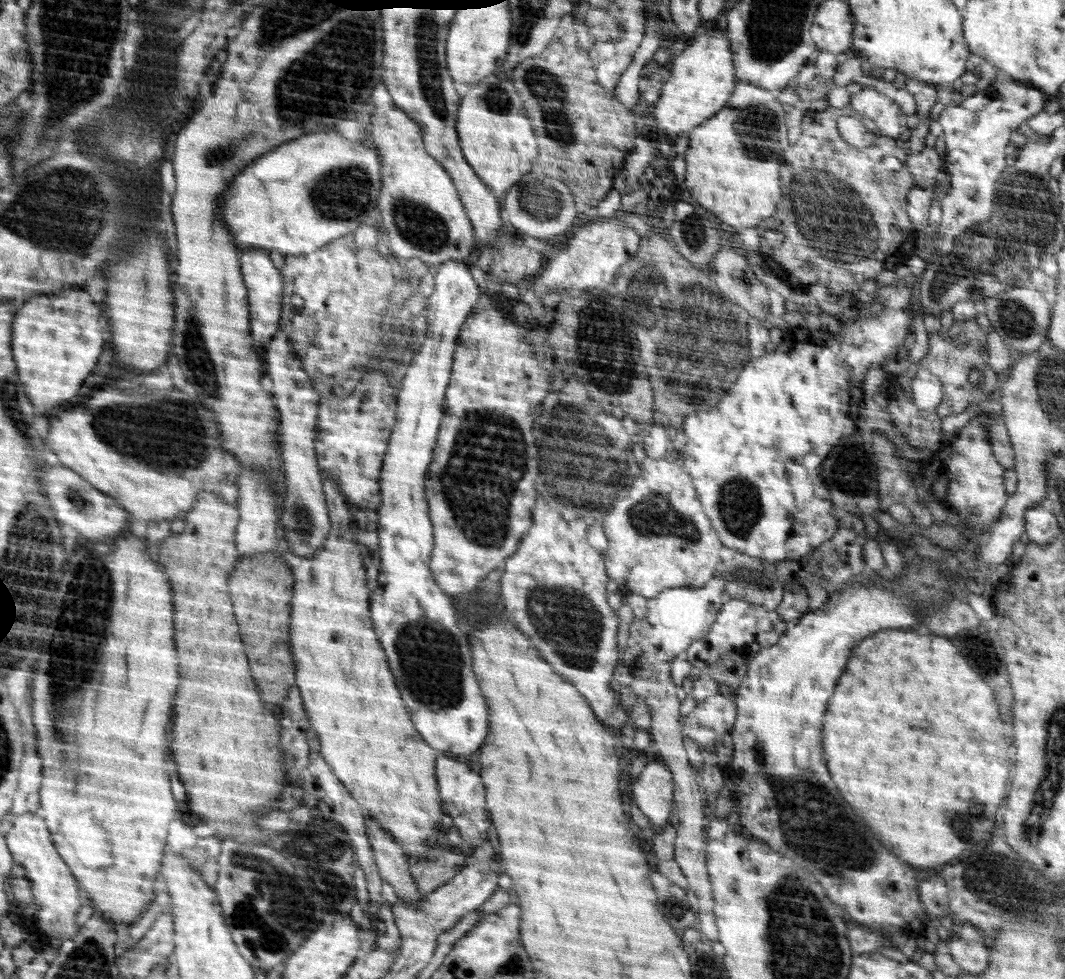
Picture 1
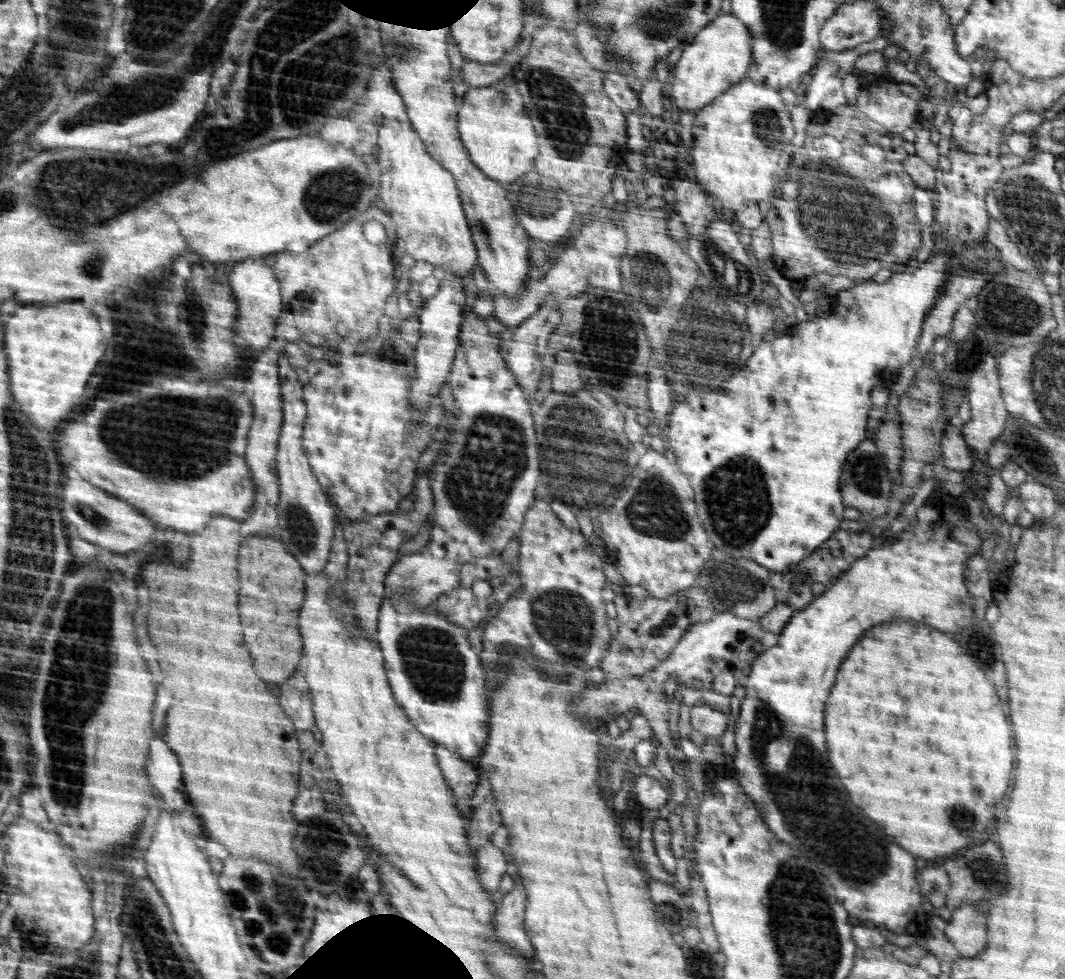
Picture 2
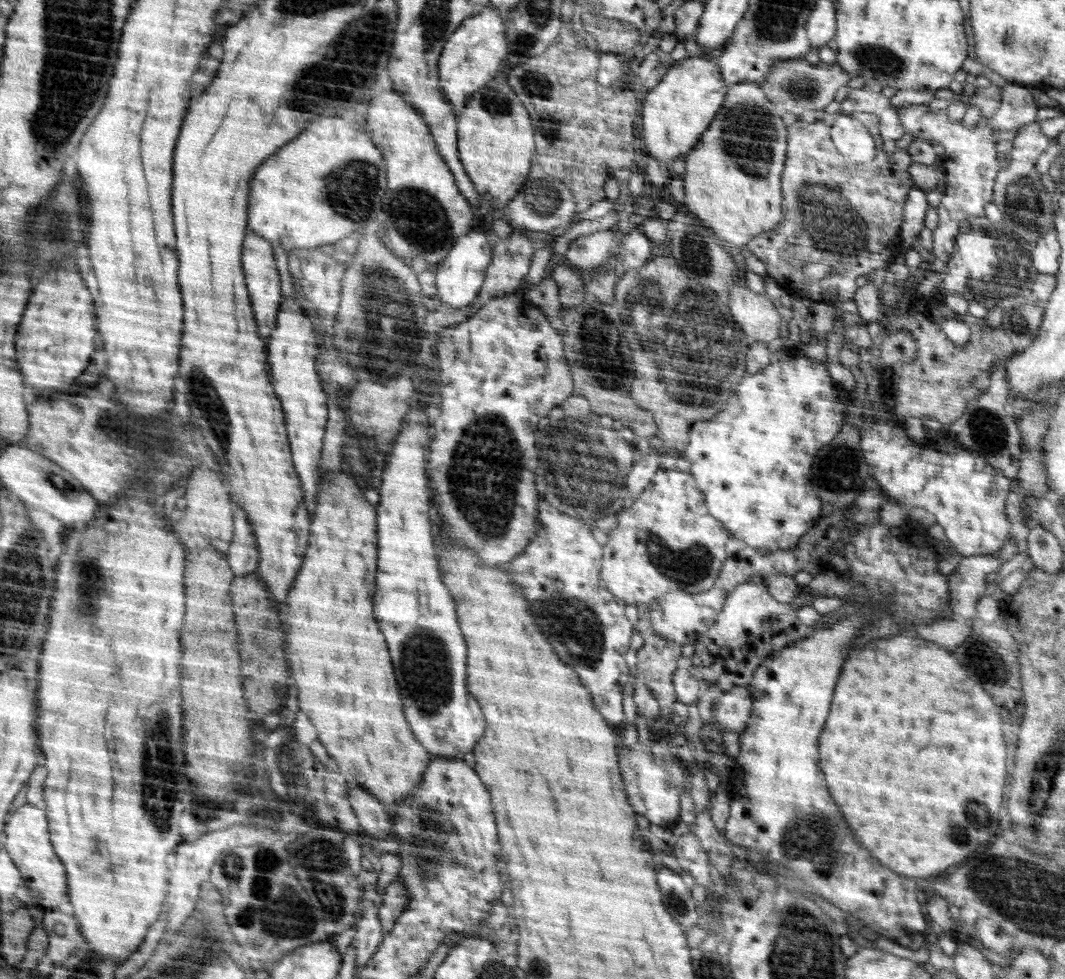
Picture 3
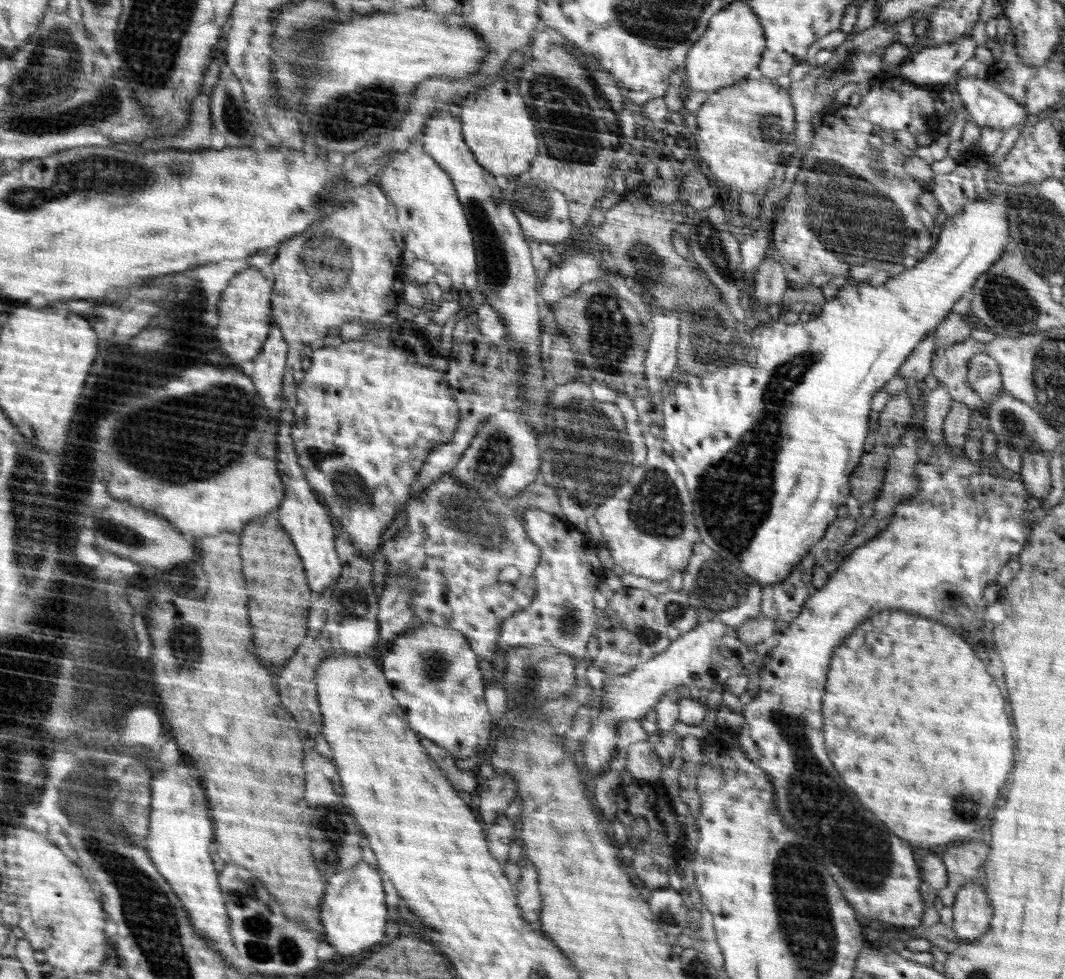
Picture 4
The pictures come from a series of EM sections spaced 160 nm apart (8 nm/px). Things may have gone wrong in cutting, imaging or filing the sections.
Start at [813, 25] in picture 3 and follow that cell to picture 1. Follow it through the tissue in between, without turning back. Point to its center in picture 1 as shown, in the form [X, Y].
[833, 28]

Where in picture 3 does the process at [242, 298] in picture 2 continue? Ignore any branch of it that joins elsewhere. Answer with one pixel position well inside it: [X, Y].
[263, 279]

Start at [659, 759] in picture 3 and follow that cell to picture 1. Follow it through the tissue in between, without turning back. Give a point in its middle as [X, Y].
[654, 795]

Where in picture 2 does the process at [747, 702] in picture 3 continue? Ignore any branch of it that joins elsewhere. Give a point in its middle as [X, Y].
[707, 720]

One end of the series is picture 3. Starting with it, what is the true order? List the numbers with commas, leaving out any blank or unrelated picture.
3, 1, 2, 4

